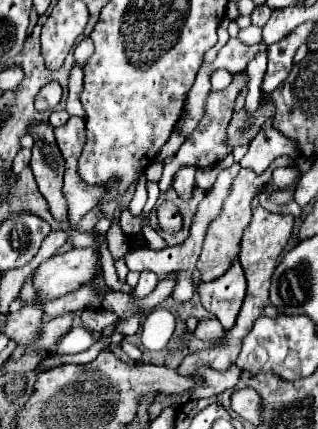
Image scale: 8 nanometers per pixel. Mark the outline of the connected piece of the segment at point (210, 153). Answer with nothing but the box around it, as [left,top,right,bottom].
[160,92,236,192]

